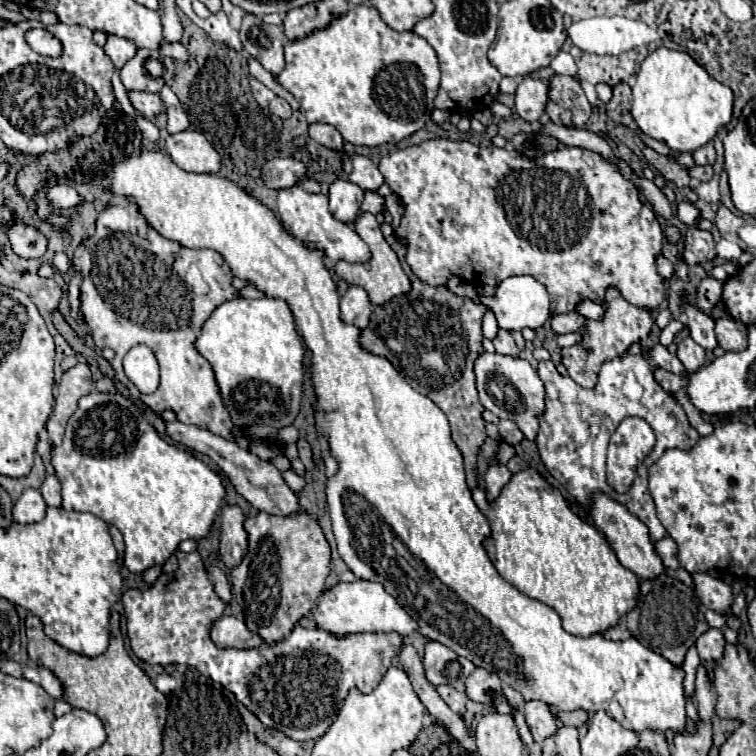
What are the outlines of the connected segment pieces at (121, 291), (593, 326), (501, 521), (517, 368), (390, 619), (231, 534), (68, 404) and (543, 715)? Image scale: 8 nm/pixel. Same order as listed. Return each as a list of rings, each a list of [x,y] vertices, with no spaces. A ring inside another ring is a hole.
[[[129,202],[121,206],[111,206],[99,214],[93,238],[85,238],[75,248],[71,264],[73,270],[83,278],[81,312],[87,326],[91,328],[95,346],[115,350],[115,360],[111,362],[111,366],[115,370],[115,376],[129,388],[131,396],[139,398],[157,414],[161,414],[163,410],[173,410],[179,422],[195,424],[227,440],[233,440],[233,436],[229,434],[233,424],[229,424],[229,414],[221,404],[221,396],[217,396],[217,382],[213,380],[213,370],[209,368],[209,362],[193,348],[193,340],[197,338],[201,324],[209,318],[209,312],[213,312],[213,308],[217,308],[225,300],[233,300],[239,296],[237,290],[231,286],[233,274],[229,272],[229,266],[223,256],[215,250],[191,250],[183,248],[177,242],[165,240],[161,234],[149,228],[149,224],[145,224],[145,218],[137,212],[137,206]],[[137,342],[143,342],[153,350],[161,368],[161,382],[157,392],[153,394],[141,394],[137,386],[125,376],[121,366],[123,356]]]
[[[609,288],[607,290],[607,310],[605,310],[605,318],[601,322],[595,320],[587,320],[587,326],[583,330],[583,342],[571,346],[571,348],[563,348],[561,350],[561,362],[565,364],[569,376],[583,388],[593,388],[597,384],[597,374],[601,368],[601,362],[611,360],[613,356],[625,352],[633,342],[641,342],[648,338],[654,319],[649,310],[645,308],[637,308],[629,302],[623,300],[623,296],[615,290]]]
[[[535,468],[513,474],[509,484],[505,484],[499,498],[495,498],[493,502],[487,500],[485,490],[481,488],[473,490],[473,500],[491,526],[491,534],[485,538],[483,546],[497,572],[505,580],[515,584],[523,594],[553,608],[559,614],[565,632],[575,636],[591,636],[597,632],[605,632],[607,628],[615,626],[619,618],[627,614],[629,608],[633,608],[633,604],[637,604],[637,576],[619,564],[617,556],[609,548],[607,540],[599,534],[599,530],[575,516],[561,492],[553,488],[545,478],[541,478]]]
[[[483,352],[475,360],[475,376],[477,376],[477,392],[481,404],[491,410],[499,418],[509,418],[515,420],[517,426],[523,430],[525,438],[530,441],[535,440],[537,434],[537,412],[541,412],[543,398],[545,398],[545,388],[537,376],[537,372],[531,368],[527,360],[513,358],[513,356],[503,356],[503,354],[489,354]]]
[[[367,580],[339,582],[333,588],[325,590],[317,606],[311,610],[309,620],[313,620],[319,630],[325,630],[335,638],[345,638],[349,634],[359,634],[359,632],[399,632],[401,636],[417,632],[417,624],[397,604],[397,600],[389,596],[385,588],[381,588],[381,584]]]
[[[223,504],[219,518],[221,518],[219,556],[227,568],[235,568],[237,564],[241,564],[247,548],[247,532],[243,528],[245,514],[239,506]]]
[[[77,364],[63,374],[61,384],[59,384],[59,392],[55,398],[53,414],[47,420],[49,442],[53,446],[61,444],[65,424],[71,418],[71,414],[77,410],[77,400],[83,394],[89,394],[91,388],[93,388],[93,380],[91,380],[91,370],[87,364]]]
[[[543,702],[525,704],[525,718],[527,718],[527,726],[533,734],[533,740],[537,744],[543,744],[543,740],[551,738],[557,732],[557,720],[549,712],[549,706]]]

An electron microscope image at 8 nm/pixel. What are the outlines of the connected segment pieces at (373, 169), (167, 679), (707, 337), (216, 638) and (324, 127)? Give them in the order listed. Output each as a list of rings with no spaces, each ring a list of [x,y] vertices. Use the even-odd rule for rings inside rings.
[[[343,154],[343,164],[347,178],[363,188],[365,192],[377,192],[377,188],[385,182],[381,170],[365,156],[345,156]]]
[[[161,674],[161,676],[158,676],[157,680],[155,680],[155,688],[165,695],[173,692],[177,686],[177,681],[173,676],[169,676],[169,674]]]
[[[685,304],[683,312],[687,314],[687,326],[691,330],[691,338],[703,346],[705,350],[713,350],[717,346],[717,338],[715,338],[715,322],[703,314],[701,310],[697,310],[693,304]]]
[[[227,614],[211,628],[213,642],[217,646],[233,646],[233,648],[259,648],[263,640],[253,634],[243,620],[237,620],[235,616]]]
[[[311,124],[309,126],[309,136],[315,142],[319,142],[327,148],[333,148],[333,150],[339,150],[339,152],[344,148],[345,141],[331,124]]]

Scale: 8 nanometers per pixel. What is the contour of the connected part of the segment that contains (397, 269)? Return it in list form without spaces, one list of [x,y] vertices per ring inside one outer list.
[[[359,212],[357,218],[355,218],[355,230],[357,234],[365,240],[365,244],[369,246],[371,250],[371,260],[369,262],[359,262],[359,264],[351,264],[351,262],[343,262],[339,260],[335,264],[335,274],[343,280],[347,280],[349,284],[355,284],[355,286],[363,286],[369,294],[369,300],[373,304],[385,304],[389,302],[391,298],[399,296],[399,294],[405,294],[409,292],[411,288],[411,282],[407,278],[407,274],[403,272],[399,260],[397,260],[397,254],[391,250],[391,246],[385,242],[381,230],[379,230],[379,224],[377,224],[377,218],[369,212]]]

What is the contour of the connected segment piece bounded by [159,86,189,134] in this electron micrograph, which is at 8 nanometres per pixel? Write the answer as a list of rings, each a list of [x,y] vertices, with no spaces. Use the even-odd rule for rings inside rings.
[[[163,86],[163,90],[159,92],[163,104],[165,104],[165,110],[167,110],[167,132],[169,134],[177,134],[177,132],[183,132],[189,128],[189,120],[187,120],[187,114],[185,110],[181,108],[181,102],[177,100],[177,96],[171,92],[169,86]]]

